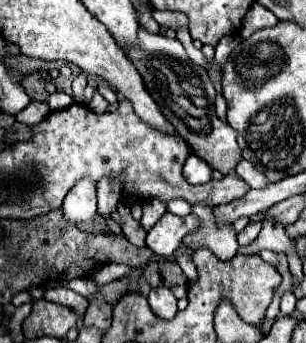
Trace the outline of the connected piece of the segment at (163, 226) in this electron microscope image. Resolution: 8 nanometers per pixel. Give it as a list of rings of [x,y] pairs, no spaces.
[[[163,214],[161,220],[147,232],[147,246],[167,258],[175,254],[175,250],[181,246],[183,238],[199,228],[199,220],[195,216],[175,216],[175,214]]]

